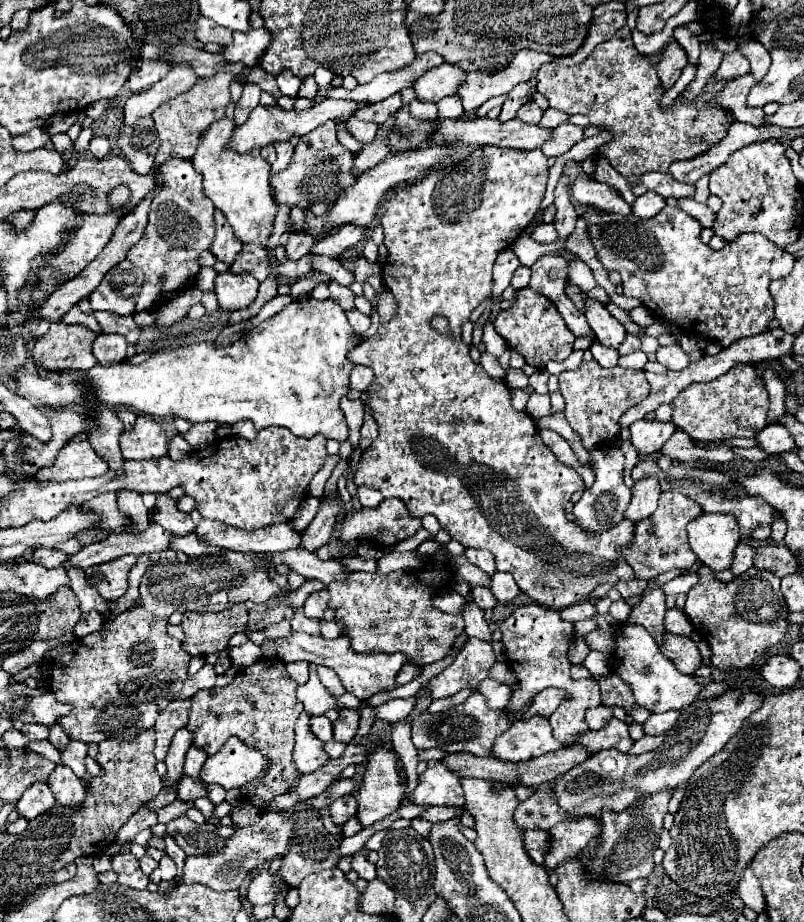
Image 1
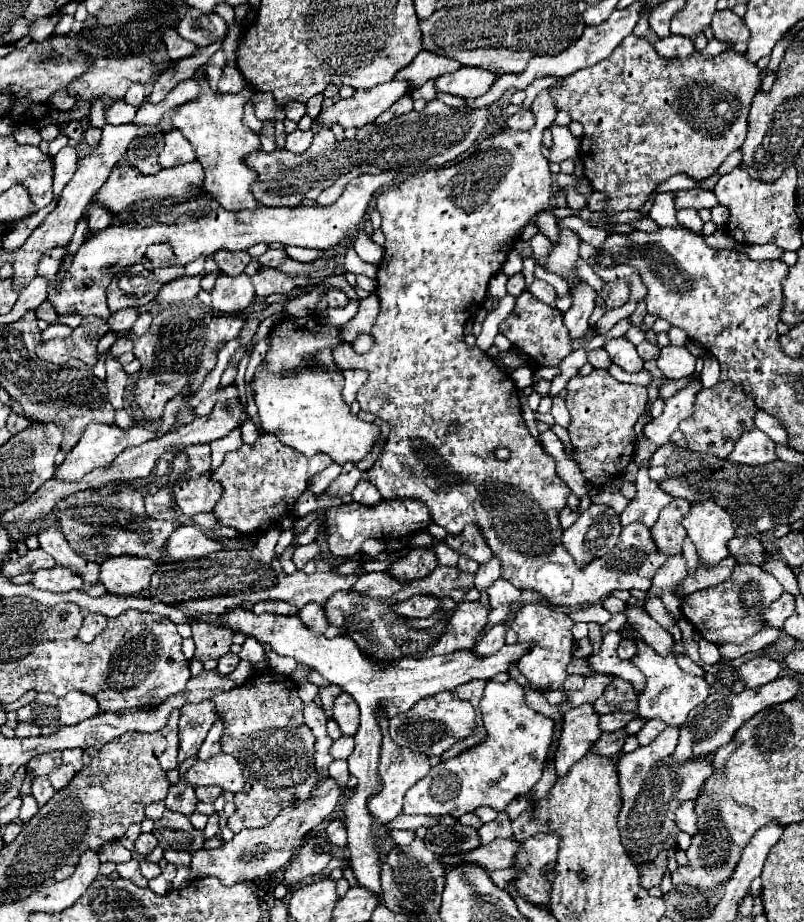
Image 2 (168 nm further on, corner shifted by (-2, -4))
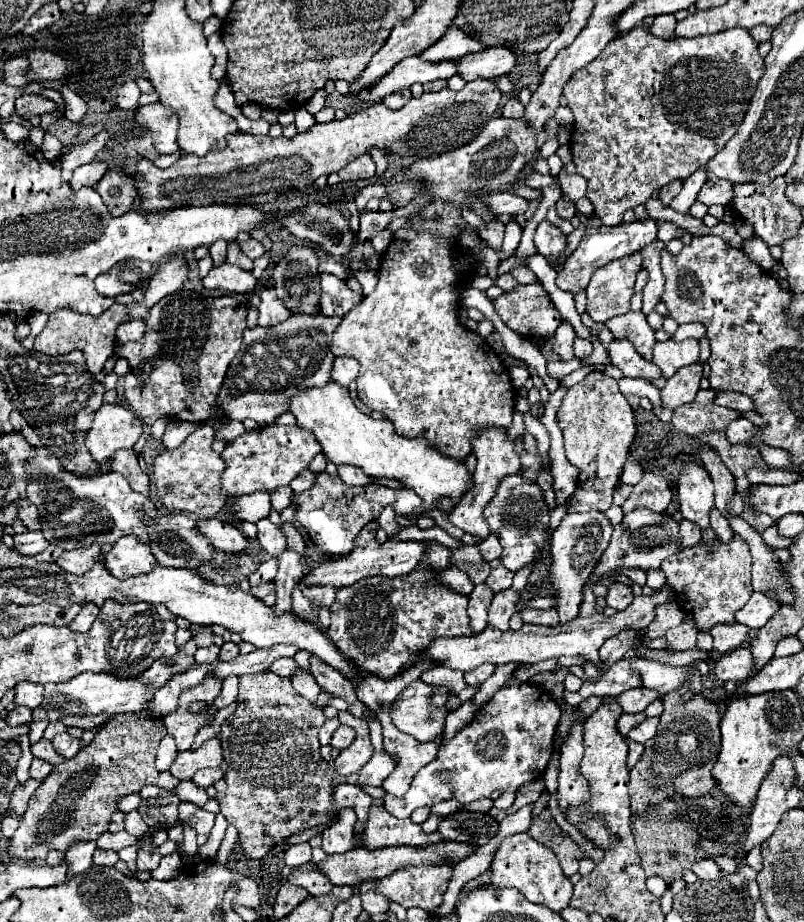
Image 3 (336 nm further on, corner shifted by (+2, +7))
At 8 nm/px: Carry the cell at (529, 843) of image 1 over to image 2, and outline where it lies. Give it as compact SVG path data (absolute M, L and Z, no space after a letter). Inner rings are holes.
M496 839L492 843L488 843L486 847L476 847L474 851L466 853L466 855L454 855L454 857L440 857L446 865L456 865L460 861L470 861L470 863L478 863L488 871L494 869L508 869L514 863L516 853L520 851L522 843L516 839Z

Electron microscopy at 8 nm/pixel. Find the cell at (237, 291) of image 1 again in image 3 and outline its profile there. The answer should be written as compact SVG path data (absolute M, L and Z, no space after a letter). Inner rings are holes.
M224 262L222 266L214 266L202 282L204 282L204 288L208 290L218 288L234 294L248 294L256 286L256 278L252 276L252 272L246 272L228 262Z

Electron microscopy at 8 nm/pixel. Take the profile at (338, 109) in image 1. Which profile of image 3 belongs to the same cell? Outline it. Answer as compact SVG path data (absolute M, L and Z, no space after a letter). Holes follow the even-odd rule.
M414 56L414 58L402 60L402 64L398 64L390 72L390 76L384 76L382 80L378 80L376 88L368 88L366 92L360 92L358 98L360 98L360 102L368 104L370 100L384 98L396 90L410 88L416 82L426 84L426 82L434 82L434 80L450 80L456 74L458 74L456 60L440 60L434 64L424 58Z

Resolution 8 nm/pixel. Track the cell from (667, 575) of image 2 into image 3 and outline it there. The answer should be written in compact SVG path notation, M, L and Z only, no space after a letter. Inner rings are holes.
M682 520L680 522L680 532L682 532L682 546L684 548L686 546L694 546L694 544L698 544L702 540L700 528L690 520Z

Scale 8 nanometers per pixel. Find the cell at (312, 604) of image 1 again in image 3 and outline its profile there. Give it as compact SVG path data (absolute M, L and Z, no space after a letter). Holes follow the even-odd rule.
M418 564L410 574L388 578L382 574L368 576L366 580L358 580L350 588L340 588L334 604L330 606L332 622L328 626L328 636L336 644L336 648L350 658L354 664L364 668L366 672L390 680L402 672L402 668L422 656L422 652L440 636L474 636L470 628L470 618L466 614L468 596L450 590L440 584L436 578L436 570L430 564Z

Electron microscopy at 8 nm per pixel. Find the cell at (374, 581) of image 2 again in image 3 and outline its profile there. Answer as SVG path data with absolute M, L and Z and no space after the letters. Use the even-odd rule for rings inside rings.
M448 568L448 570L440 572L438 578L440 578L440 582L444 582L448 588L452 588L452 590L456 590L456 592L460 592L460 594L466 594L466 596L468 596L468 594L474 590L474 582L472 582L470 576L468 576L464 570L460 570L460 568Z

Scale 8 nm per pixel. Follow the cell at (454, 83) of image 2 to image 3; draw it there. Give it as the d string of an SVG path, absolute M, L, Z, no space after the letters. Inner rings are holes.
M492 46L492 48L486 48L482 50L482 54L470 54L470 56L464 56L458 60L458 70L460 70L460 76L464 80L474 80L478 76L482 78L496 78L496 76L504 76L504 74L510 74L516 66L516 54L504 46Z

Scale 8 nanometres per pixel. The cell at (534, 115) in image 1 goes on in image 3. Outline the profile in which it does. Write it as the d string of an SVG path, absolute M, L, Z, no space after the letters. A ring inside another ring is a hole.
M510 98L502 108L502 116L504 118L522 118L524 116L524 106L516 98Z

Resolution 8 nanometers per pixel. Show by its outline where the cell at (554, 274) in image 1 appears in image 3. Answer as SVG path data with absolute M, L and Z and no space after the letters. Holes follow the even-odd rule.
M516 266L516 268L512 268L512 276L520 282L520 284L534 284L538 278L536 278L536 274L528 268L528 266Z

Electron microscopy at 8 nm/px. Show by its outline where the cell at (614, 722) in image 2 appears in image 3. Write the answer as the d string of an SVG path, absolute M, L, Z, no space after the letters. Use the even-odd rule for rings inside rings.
M632 688L632 690L626 690L618 696L618 702L622 702L622 708L624 712L642 712L646 710L648 704L652 704L654 700L660 698L660 692L658 690L650 690L650 688Z

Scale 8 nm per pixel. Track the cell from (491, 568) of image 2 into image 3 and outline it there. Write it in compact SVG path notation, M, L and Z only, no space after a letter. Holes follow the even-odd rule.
M494 534L484 538L484 542L478 548L480 548L480 552L482 552L486 562L492 562L492 560L496 560L502 554L502 546L500 546L500 542L498 542L498 538Z

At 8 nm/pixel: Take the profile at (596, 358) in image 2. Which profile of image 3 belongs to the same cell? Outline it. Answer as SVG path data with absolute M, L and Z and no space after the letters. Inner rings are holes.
M576 336L574 338L574 354L576 354L576 358L586 358L586 356L590 356L590 352L592 352L592 342Z

